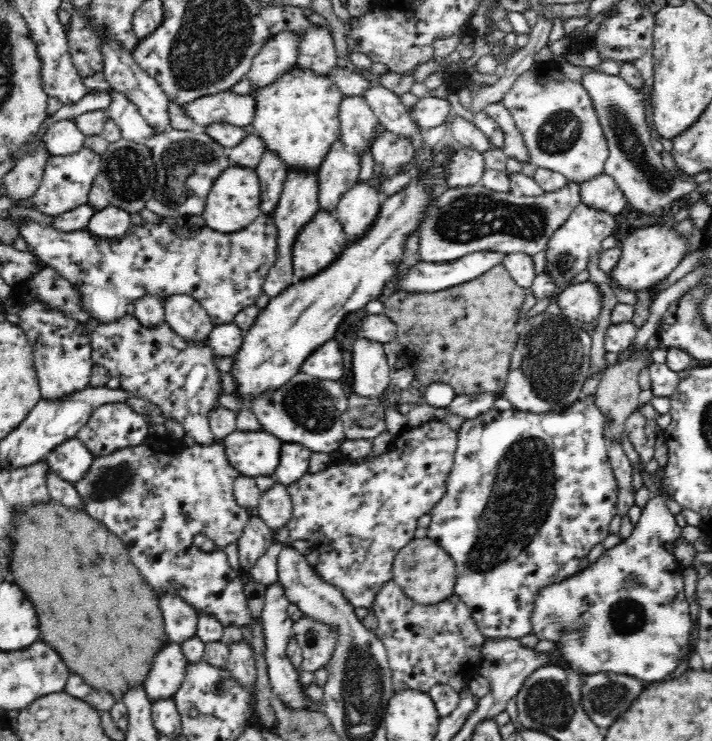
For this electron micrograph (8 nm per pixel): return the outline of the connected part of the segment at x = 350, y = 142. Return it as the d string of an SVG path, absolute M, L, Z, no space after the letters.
M344 98L339 111L342 145L364 158L379 136L379 120L365 98Z

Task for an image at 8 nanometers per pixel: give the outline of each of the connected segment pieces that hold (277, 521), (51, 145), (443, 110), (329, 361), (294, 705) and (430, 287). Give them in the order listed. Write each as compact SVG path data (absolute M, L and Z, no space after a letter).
M277 482L271 489L261 493L258 516L274 533L284 528L292 518L293 504L287 486Z
M60 120L54 122L50 128L46 130L43 136L45 141L44 147L52 157L68 157L83 148L85 141L84 135L74 125L74 122L68 120Z
M426 96L418 99L409 111L410 121L419 131L438 128L445 122L450 110L452 107L448 100Z
M333 339L328 340L310 353L300 371L314 379L339 382L344 372L342 349Z
M276 582L268 586L264 610L261 618L264 624L264 634L266 636L265 658L267 662L267 671L271 684L271 694L275 696L290 711L300 711L306 713L323 713L323 703L318 703L308 696L302 683L300 682L301 671L294 667L292 661L286 657L286 646L288 640L294 636L293 622L287 617L286 609L290 603L284 597L282 585Z
M479 250L456 261L431 263L423 260L396 282L397 293L436 292L470 282L490 268L503 264L505 255L496 250Z

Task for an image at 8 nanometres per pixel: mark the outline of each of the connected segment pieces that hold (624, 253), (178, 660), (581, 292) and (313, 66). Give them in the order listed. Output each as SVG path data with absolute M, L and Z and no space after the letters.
M658 224L640 228L618 244L621 250L620 258L616 266L607 273L608 278L618 290L633 293L649 291L678 266L686 251L685 244L686 239L678 238L673 228Z
M169 644L156 656L150 674L143 684L146 696L153 705L160 700L172 700L180 690L186 672L186 658L182 655L180 645Z
M590 281L574 282L554 297L561 310L561 319L590 323L601 311L601 294Z
M317 25L300 38L293 68L309 70L318 76L330 76L336 67L336 59L330 30Z

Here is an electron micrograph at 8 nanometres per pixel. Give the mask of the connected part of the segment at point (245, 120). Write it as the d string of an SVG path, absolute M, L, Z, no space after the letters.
M224 90L224 92L194 100L194 103L187 105L183 109L190 117L194 118L194 123L196 123L198 129L204 128L208 124L216 123L232 124L232 126L243 128L248 125L253 125L257 102L252 94L238 96L238 94L232 93L232 91Z

